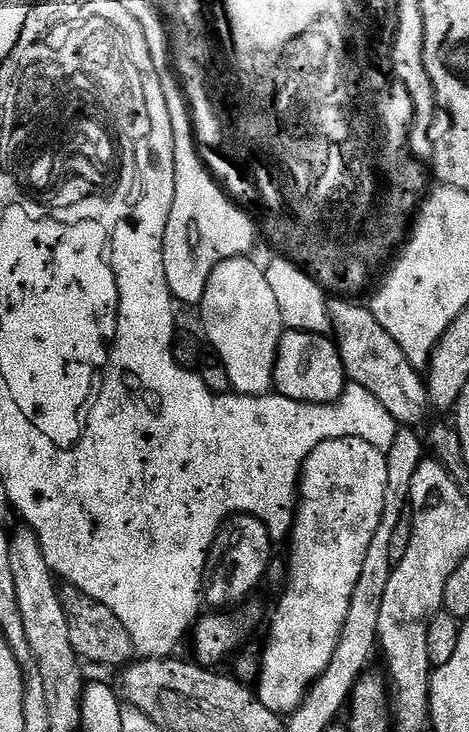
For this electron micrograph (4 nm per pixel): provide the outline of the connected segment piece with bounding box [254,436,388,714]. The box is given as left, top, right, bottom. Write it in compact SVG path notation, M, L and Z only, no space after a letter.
M357 436L322 442L306 458L298 485L298 507L287 545L287 583L279 593L280 601L268 628L268 641L260 656L260 674L254 688L256 697L266 710L277 714L295 712L308 689L324 673L326 666L330 666L330 658L334 658L334 650L350 610L350 598L354 598L354 586L358 586L358 577L366 562L366 550L370 550L374 530L378 530L378 522L382 522L387 465L385 453Z

